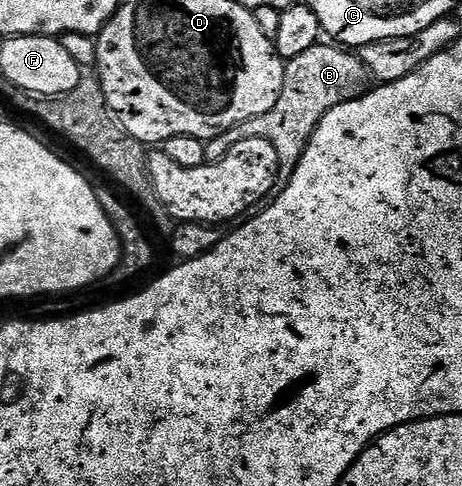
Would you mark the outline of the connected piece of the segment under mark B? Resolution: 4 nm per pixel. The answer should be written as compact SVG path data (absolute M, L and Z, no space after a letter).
M322 41L316 47L307 49L307 53L299 53L299 57L286 62L283 89L272 109L206 142L205 162L219 161L239 141L262 139L271 141L271 145L275 145L275 153L279 153L281 168L277 174L278 180L292 180L294 169L301 166L303 153L309 149L311 137L317 133L319 121L345 103L364 100L370 91L371 76L360 54Z

